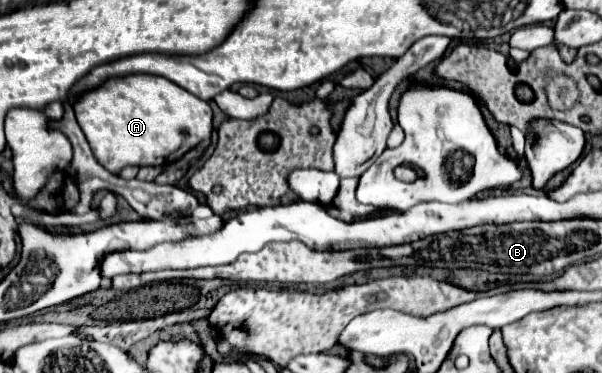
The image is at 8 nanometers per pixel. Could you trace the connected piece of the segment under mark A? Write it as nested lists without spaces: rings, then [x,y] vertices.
[[[150,73],[108,77],[102,85],[80,93],[74,111],[96,161],[114,175],[128,165],[170,165],[212,133],[212,109],[206,101]]]

